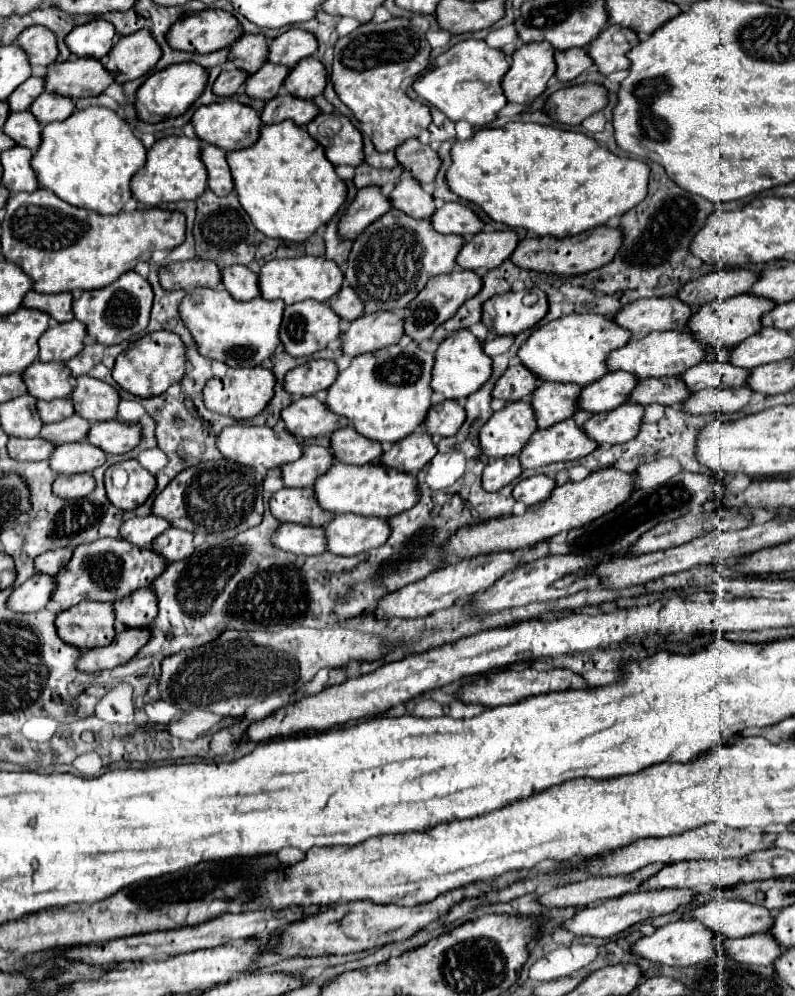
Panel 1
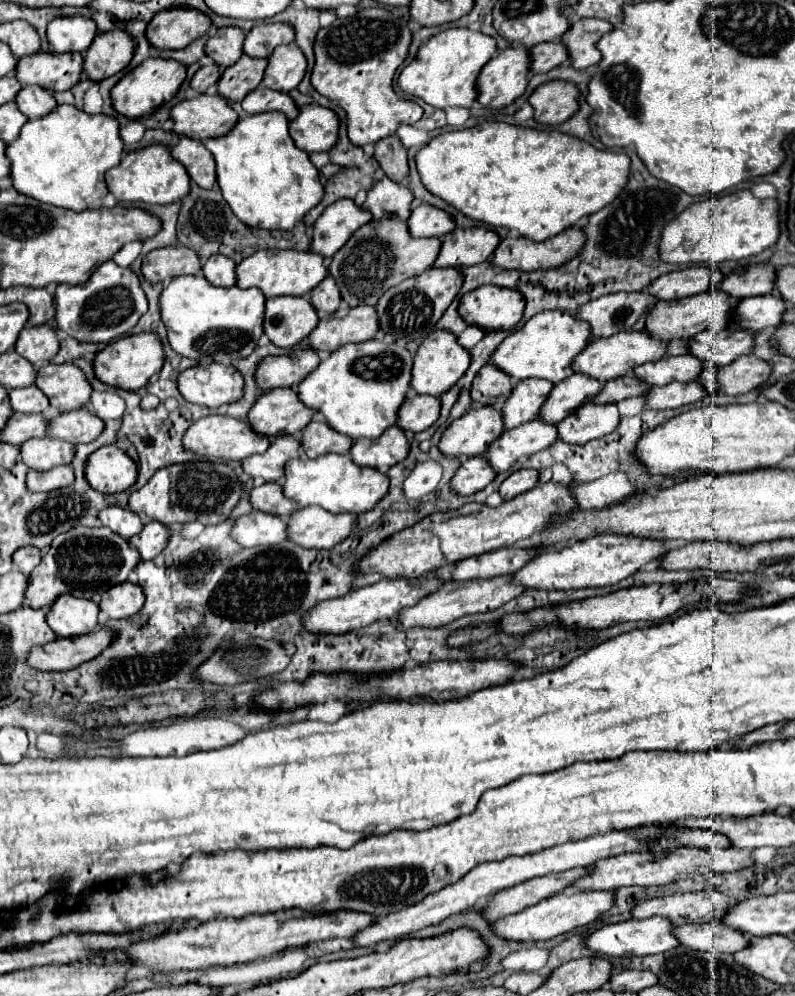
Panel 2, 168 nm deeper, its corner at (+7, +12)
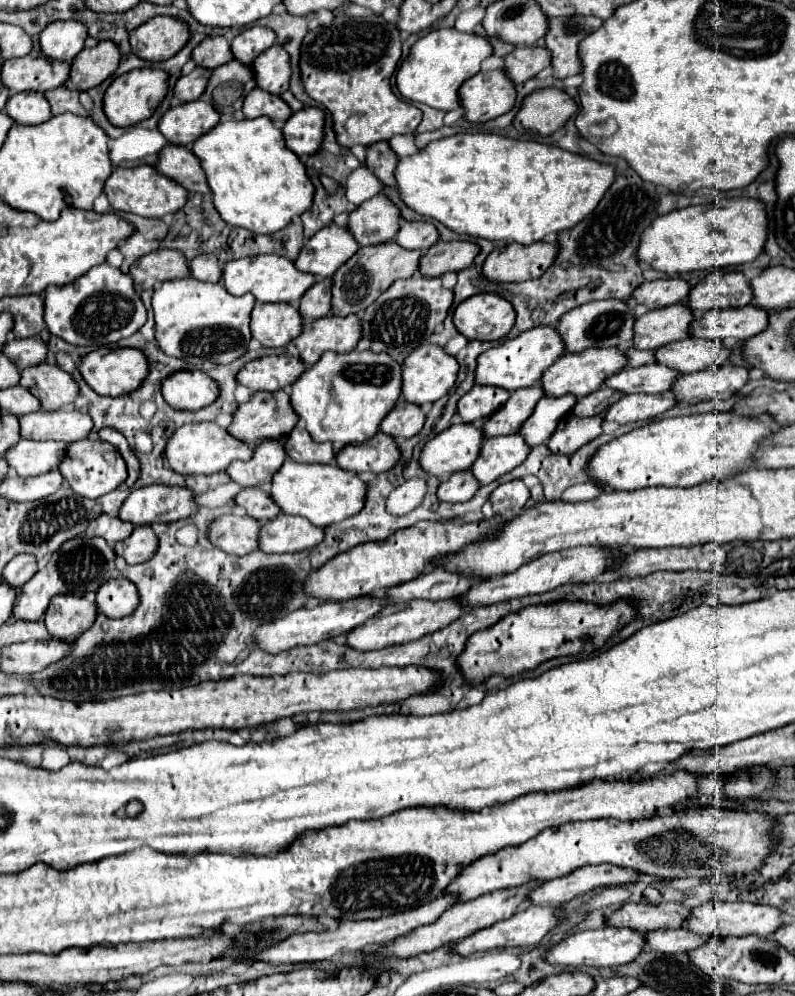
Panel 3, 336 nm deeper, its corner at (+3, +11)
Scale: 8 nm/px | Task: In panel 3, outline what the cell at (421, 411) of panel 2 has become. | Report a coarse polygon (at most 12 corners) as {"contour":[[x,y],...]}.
{"contour":[[407,401],[383,417],[379,431],[389,437],[413,437],[425,413]]}

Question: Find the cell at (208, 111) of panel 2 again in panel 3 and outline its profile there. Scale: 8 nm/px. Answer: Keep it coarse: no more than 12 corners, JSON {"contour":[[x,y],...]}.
{"contour":[[197,99],[159,119],[169,143],[191,147],[219,123],[219,113]]}

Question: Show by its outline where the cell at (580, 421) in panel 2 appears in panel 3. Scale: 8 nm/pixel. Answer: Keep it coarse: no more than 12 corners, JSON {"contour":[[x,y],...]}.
{"contour":[[601,417],[559,421],[547,447],[571,455],[601,435]]}

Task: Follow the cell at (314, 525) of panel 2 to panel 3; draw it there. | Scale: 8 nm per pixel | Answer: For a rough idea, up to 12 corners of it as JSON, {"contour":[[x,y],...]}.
{"contour":[[279,515],[259,531],[259,551],[295,553],[321,541],[305,517]]}

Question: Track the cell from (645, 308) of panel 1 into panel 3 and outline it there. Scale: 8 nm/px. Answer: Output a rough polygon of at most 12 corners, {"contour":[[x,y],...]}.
{"contour":[[591,301],[557,325],[567,353],[633,339],[625,301]]}

